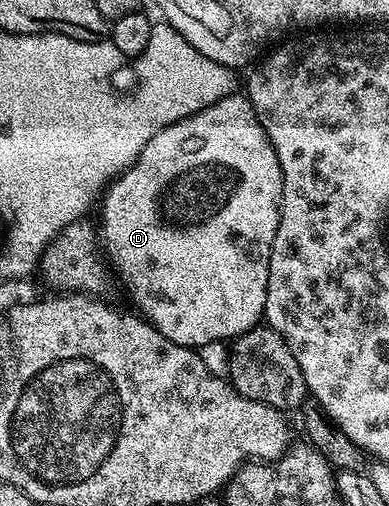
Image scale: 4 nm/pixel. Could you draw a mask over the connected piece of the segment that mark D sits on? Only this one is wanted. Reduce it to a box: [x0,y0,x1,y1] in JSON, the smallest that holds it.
[100,95,282,345]

